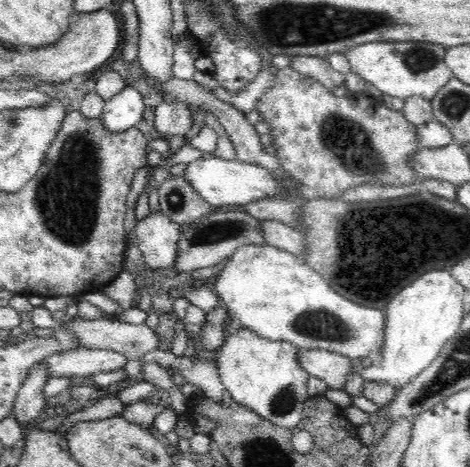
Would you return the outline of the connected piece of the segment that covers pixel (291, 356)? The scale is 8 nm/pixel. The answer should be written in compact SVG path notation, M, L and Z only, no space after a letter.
M234 325L228 332L224 344L218 349L216 365L225 390L230 393L230 396L238 404L247 406L250 410L253 410L256 414L276 426L293 429L302 418L304 402L310 397L306 391L310 374L298 362L297 352L300 349L302 348L284 340L273 341L266 337L261 337L252 329Z

